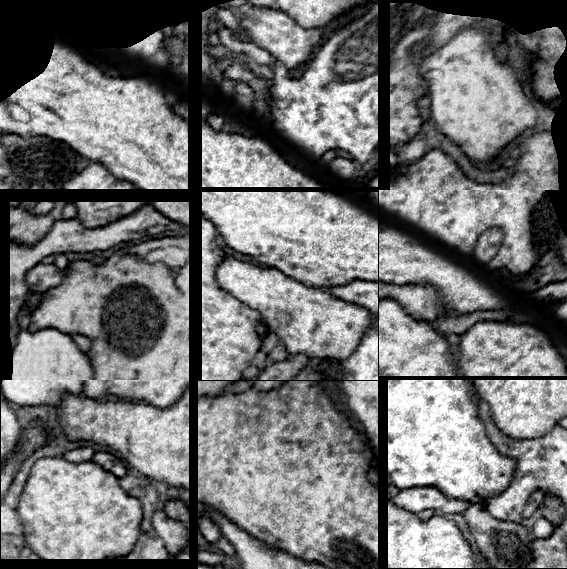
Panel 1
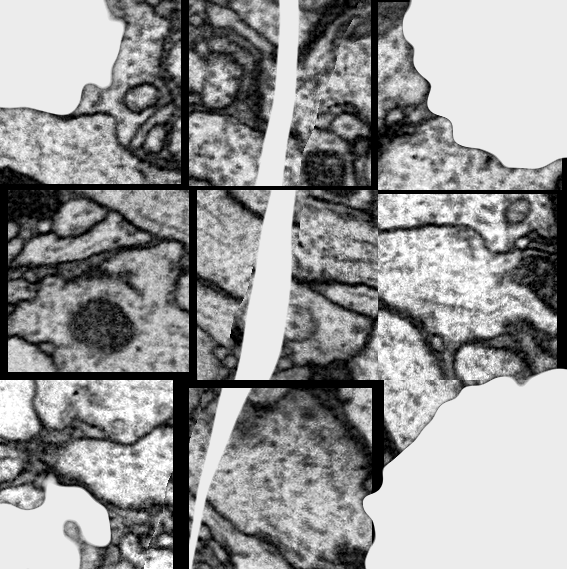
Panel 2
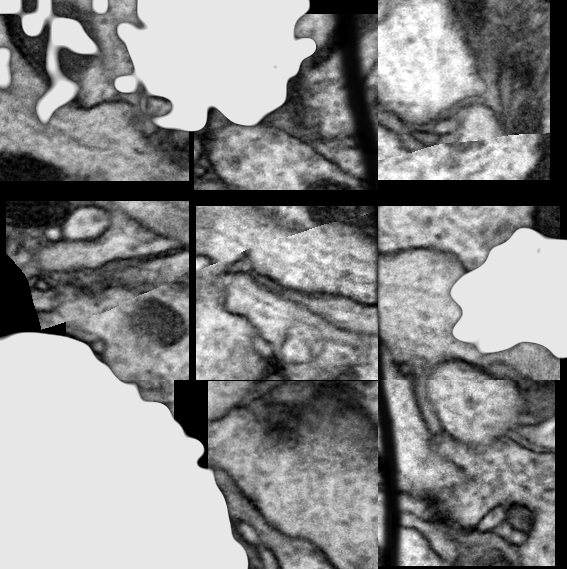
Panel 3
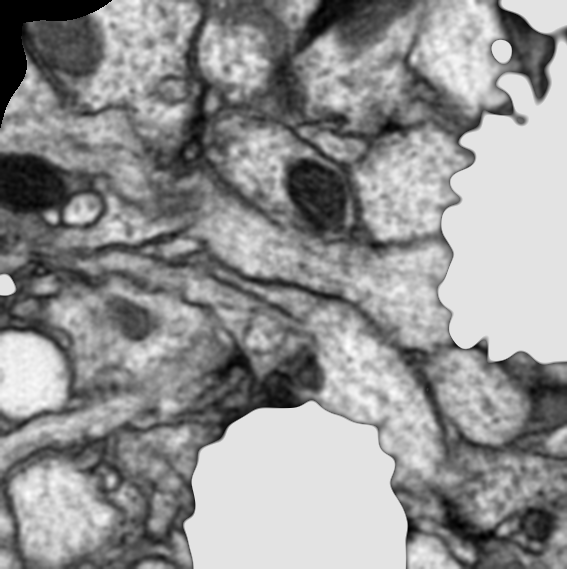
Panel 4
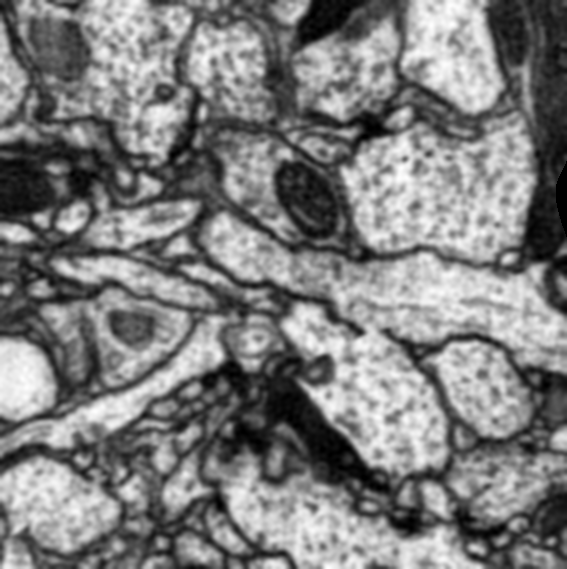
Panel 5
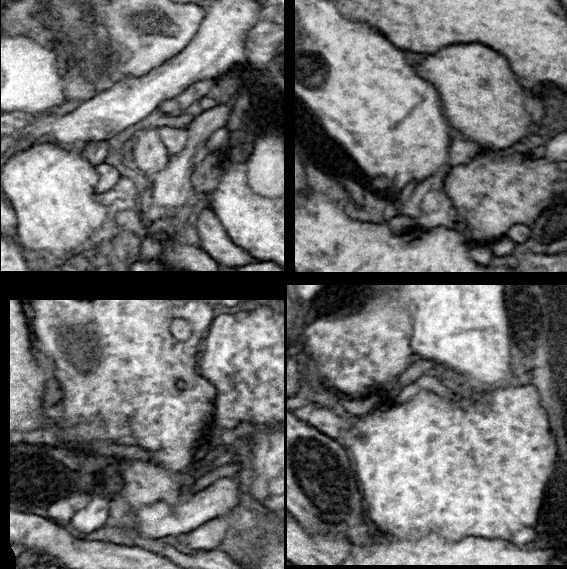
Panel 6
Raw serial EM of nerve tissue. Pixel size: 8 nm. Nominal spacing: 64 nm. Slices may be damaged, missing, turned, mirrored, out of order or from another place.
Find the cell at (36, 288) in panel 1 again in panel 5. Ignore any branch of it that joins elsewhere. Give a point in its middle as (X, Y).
(42, 289)

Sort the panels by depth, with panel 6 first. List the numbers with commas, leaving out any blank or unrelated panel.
6, 5, 4, 3, 2, 1

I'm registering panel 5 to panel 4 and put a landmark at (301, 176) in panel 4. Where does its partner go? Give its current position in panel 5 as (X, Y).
(291, 181)

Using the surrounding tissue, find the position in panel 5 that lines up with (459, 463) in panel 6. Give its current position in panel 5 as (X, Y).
(446, 188)

